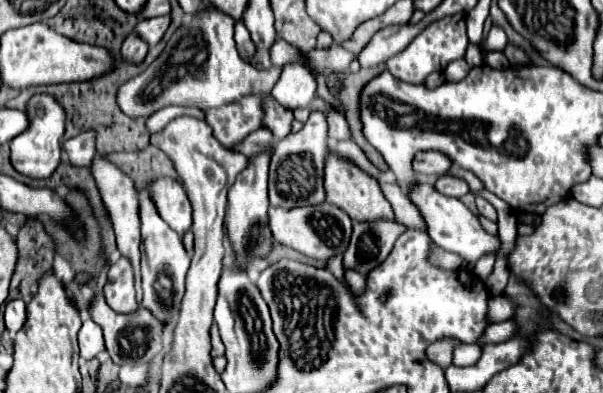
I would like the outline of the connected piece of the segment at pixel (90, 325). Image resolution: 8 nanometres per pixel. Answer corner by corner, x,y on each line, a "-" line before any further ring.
90,318
84,320
82,328
80,328
80,334
78,334
78,340
80,340
80,356
84,360
92,360
96,358
100,352
104,352
104,338
102,338
102,330
100,326
96,326
96,322
92,322

